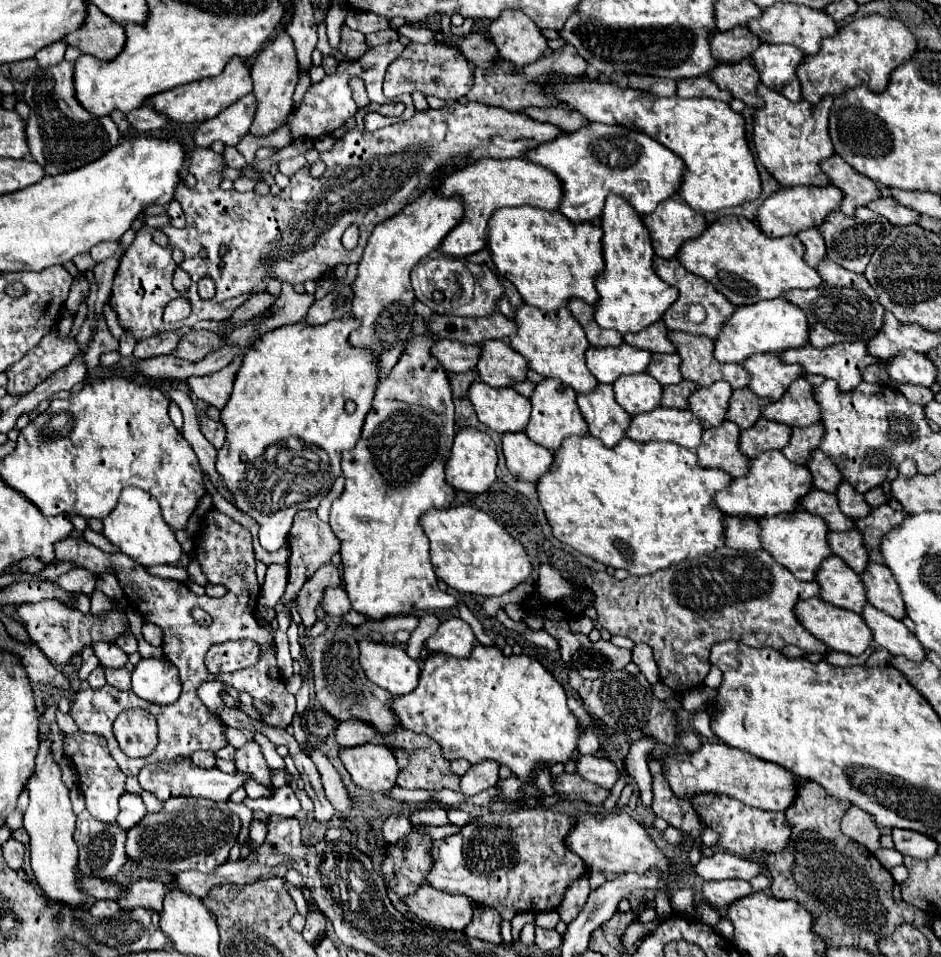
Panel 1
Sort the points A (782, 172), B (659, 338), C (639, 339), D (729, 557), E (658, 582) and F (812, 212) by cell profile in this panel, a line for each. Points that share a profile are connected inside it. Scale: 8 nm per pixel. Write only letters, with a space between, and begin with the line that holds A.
A
B C
D E
F

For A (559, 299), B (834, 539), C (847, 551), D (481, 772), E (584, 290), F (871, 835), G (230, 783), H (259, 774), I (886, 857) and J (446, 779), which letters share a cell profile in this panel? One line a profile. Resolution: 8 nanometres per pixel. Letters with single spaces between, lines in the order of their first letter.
A E
B C
D
F
G
H
I
J

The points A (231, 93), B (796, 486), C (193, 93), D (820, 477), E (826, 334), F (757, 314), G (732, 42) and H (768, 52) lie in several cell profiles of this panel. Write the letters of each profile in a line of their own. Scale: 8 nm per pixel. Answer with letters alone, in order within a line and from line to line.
A C
B
D
E
F
G
H

